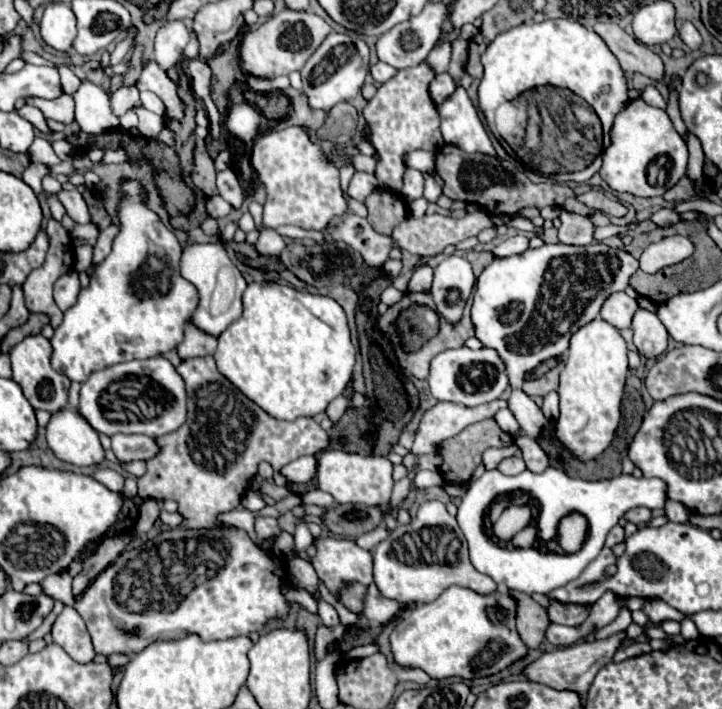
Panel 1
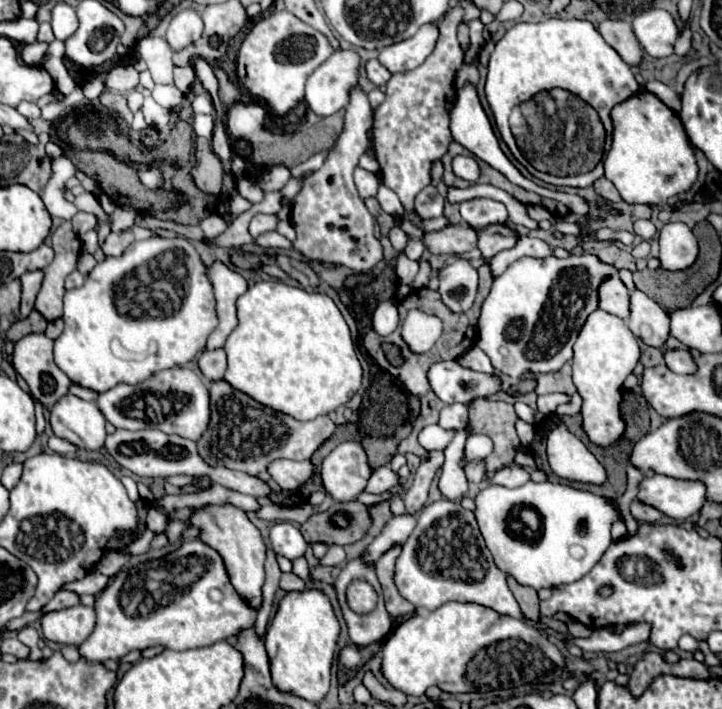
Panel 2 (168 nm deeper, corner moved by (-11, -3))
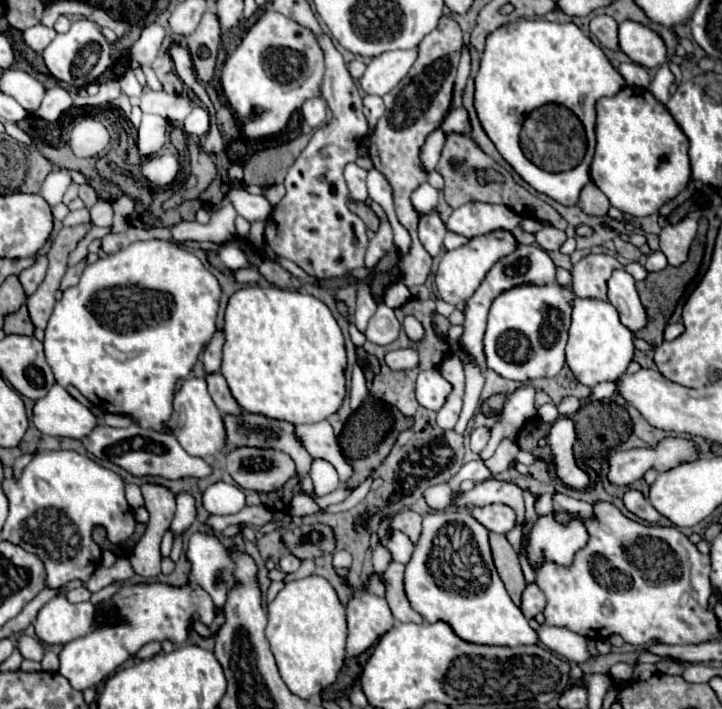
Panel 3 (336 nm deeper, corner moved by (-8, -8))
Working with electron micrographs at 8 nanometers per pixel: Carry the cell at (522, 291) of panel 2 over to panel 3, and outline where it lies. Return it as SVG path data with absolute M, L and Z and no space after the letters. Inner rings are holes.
M520 284L504 290L490 306L486 332L484 332L484 358L486 366L498 376L524 382L534 378L556 376L564 368L564 348L568 342L568 328L572 316L572 286L554 284ZM524 338L528 354L524 356Z

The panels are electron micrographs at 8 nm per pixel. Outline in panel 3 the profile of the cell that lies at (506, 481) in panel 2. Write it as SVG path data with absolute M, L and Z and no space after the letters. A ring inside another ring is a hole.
M488 478L476 484L470 492L460 492L460 498L456 502L460 506L470 506L470 508L486 506L486 504L506 504L516 512L518 518L524 518L522 488L512 482L504 482L496 478Z

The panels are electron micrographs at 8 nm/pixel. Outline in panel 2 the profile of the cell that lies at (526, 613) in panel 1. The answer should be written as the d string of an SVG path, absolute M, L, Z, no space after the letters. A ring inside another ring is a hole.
M507 577L507 583L509 583L509 589L513 591L521 611L525 613L527 619L539 619L539 597L537 597L537 591L531 589L531 587L525 587L525 585L519 585L513 577Z

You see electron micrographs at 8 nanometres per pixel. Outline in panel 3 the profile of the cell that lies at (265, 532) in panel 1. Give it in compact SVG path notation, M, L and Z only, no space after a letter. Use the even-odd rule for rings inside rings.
M286 552L286 554L280 558L280 568L282 568L286 574L290 574L290 572L296 572L296 570L300 568L300 558L296 558L294 554Z

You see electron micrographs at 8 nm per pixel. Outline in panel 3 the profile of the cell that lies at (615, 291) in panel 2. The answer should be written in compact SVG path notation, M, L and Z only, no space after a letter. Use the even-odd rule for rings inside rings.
M608 254L584 256L572 268L572 290L578 298L608 300L608 278L622 264Z

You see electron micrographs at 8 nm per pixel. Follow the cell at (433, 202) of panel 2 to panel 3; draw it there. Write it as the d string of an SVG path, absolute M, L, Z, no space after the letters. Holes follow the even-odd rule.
M436 210L422 214L420 216L420 224L418 224L418 234L420 234L420 242L424 244L424 248L436 256L442 248L442 238L446 234L446 226L440 220L440 214Z

